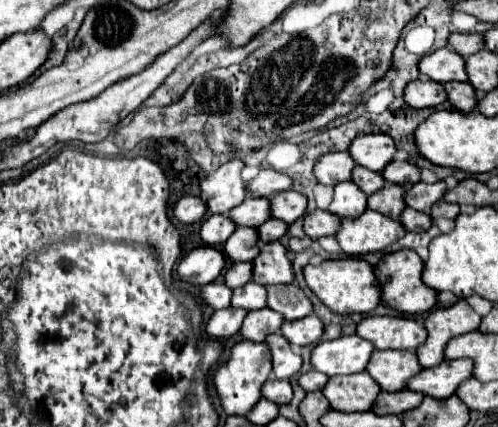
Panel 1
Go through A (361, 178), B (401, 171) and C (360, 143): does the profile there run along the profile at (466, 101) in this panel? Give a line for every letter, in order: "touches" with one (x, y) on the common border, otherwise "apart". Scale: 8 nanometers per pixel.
A: apart
B: apart
C: apart

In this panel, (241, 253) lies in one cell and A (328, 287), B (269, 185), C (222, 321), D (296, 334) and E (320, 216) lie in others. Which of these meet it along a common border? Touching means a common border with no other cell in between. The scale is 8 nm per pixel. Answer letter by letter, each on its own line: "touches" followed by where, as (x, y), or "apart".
A: apart
B: apart
C: apart
D: apart
E: apart

